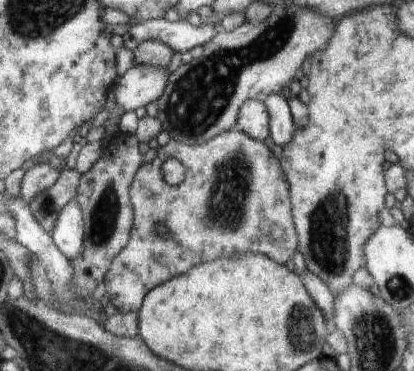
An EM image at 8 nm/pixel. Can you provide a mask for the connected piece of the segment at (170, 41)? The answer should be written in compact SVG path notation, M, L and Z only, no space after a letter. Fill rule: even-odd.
M165 18L159 20L138 21L129 24L127 32L120 36L125 43L125 48L131 52L145 40L163 42L173 52L189 52L195 46L203 46L213 38L219 29L218 23L211 20L202 21L201 26L194 26L188 20L167 21Z

